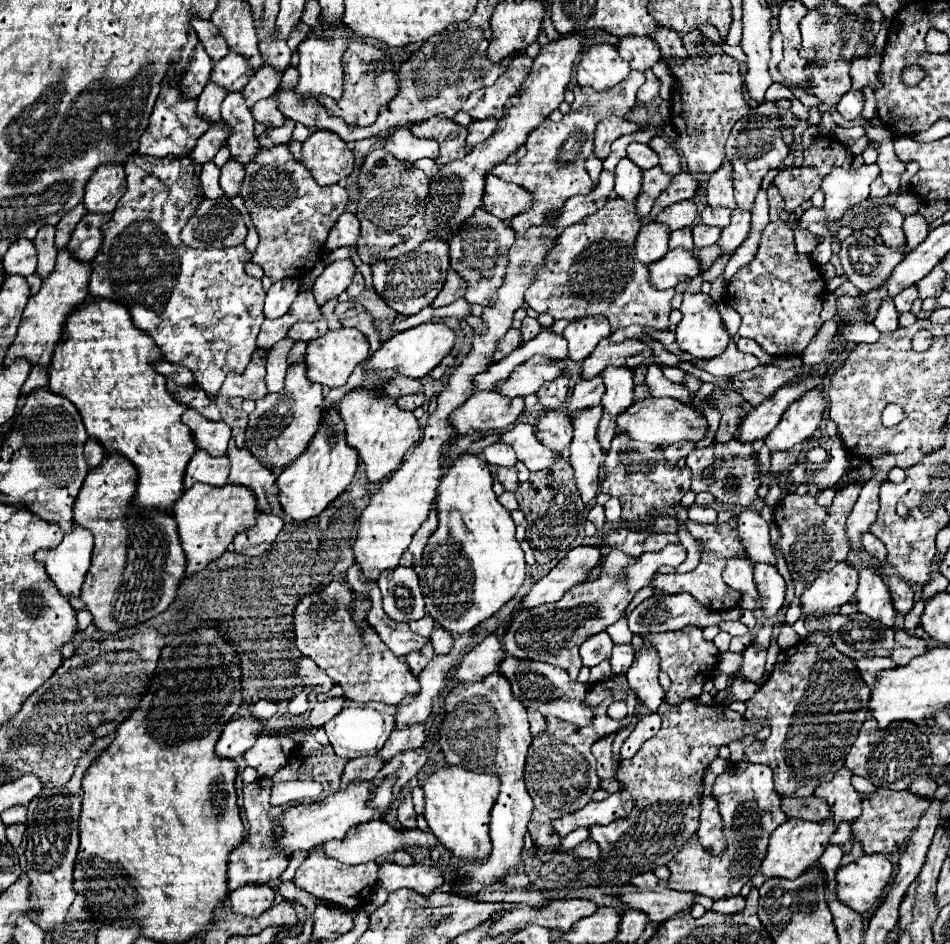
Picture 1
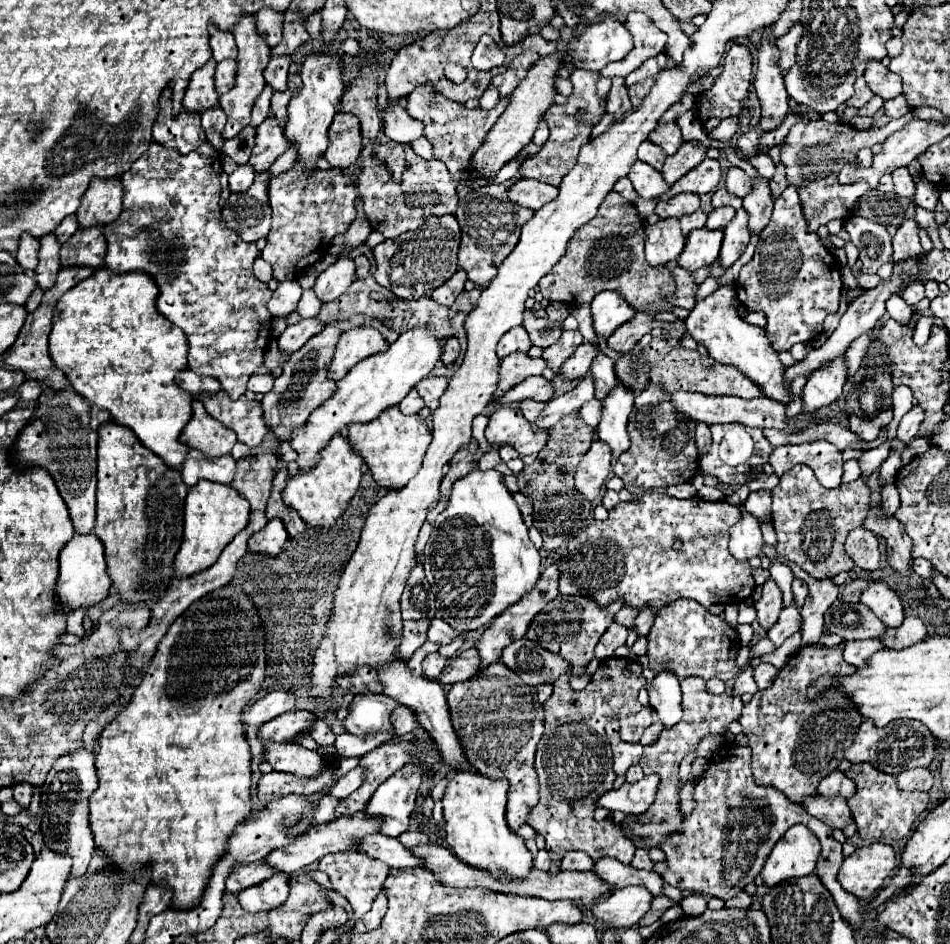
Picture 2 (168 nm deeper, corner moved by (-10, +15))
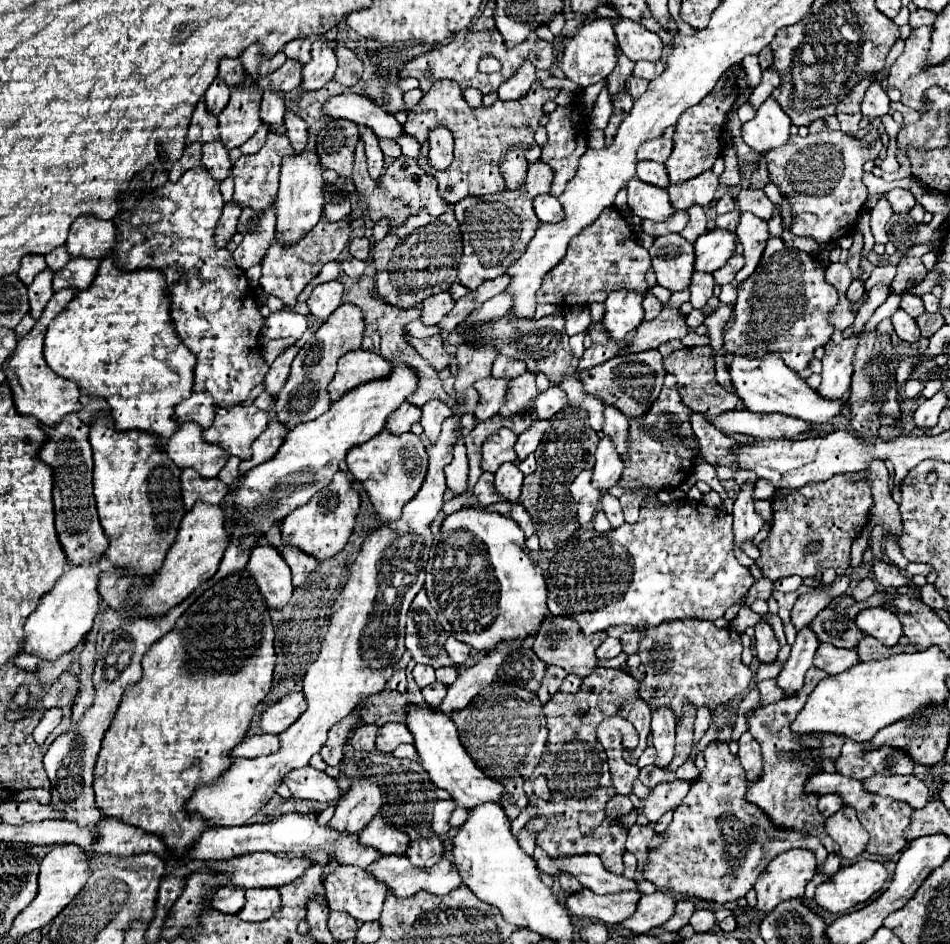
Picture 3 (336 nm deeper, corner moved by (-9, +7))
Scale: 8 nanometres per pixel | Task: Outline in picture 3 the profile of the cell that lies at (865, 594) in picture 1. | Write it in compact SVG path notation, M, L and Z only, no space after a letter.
M872 607L860 611L856 617L856 625L862 633L878 639L886 647L898 645L898 639L902 637L900 619L894 611L886 607Z

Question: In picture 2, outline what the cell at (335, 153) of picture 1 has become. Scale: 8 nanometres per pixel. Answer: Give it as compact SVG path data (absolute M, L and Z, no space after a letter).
M337 113L329 127L329 147L323 157L333 169L347 169L361 155L359 119L347 113Z

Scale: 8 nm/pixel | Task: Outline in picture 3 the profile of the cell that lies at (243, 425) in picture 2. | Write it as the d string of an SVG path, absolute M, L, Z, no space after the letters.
M235 406L231 409L216 407L216 415L210 429L202 433L204 441L220 445L238 459L252 457L252 443L260 437L270 421L267 411L255 406Z

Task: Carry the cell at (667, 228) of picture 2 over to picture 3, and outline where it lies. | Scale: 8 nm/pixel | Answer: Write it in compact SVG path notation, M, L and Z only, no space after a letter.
M680 235L656 237L650 247L652 267L658 285L670 291L684 291L690 287L694 273L694 245Z

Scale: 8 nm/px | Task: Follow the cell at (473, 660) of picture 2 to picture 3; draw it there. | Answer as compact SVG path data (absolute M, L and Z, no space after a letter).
M432 683L432 685L428 685L428 687L424 687L422 689L422 697L424 697L424 703L430 707L430 709L436 709L440 703L442 703L442 699L444 699L444 695L446 695L446 685L442 685L442 683Z

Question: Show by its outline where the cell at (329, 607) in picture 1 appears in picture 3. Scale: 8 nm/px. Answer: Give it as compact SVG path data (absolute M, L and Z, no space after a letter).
M412 705L410 713L406 717L406 727L410 729L410 733L416 739L416 743L414 743L416 751L420 755L422 767L430 775L430 781L438 789L448 791L450 797L458 803L458 807L468 811L468 809L474 809L476 805L482 805L488 801L500 805L500 797L504 795L504 787L498 781L486 777L486 773L474 765L474 761L468 757L466 749L462 747L462 743L458 739L456 725L452 725L450 717L444 717L444 713L438 713L436 709L430 709L426 705L424 707Z

